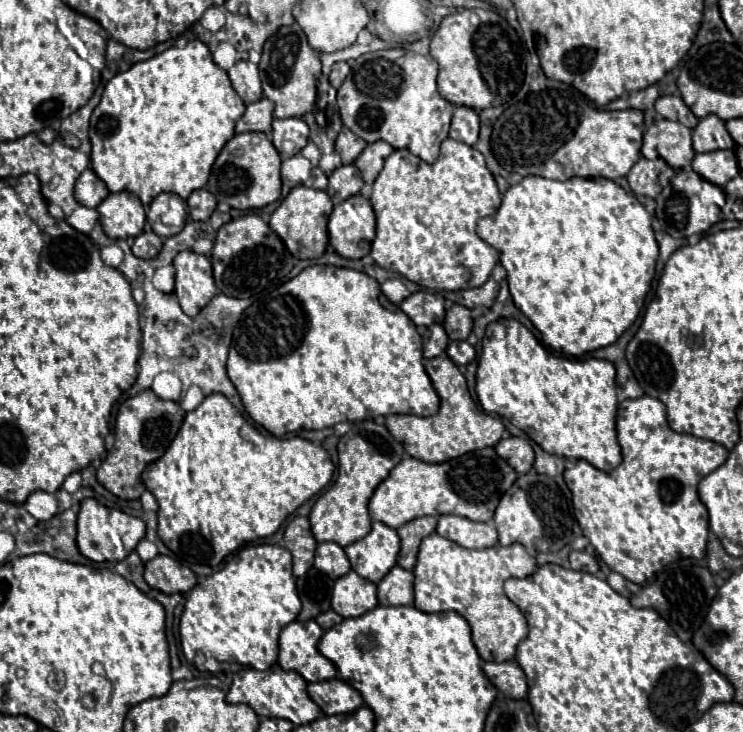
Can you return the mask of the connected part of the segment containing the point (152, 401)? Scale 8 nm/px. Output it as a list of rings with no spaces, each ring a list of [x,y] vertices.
[[[143,390],[137,396],[127,398],[115,418],[114,444],[107,452],[103,464],[97,470],[97,480],[115,496],[123,500],[135,500],[145,492],[141,484],[141,472],[145,466],[165,454],[169,444],[173,442],[181,422],[185,418],[185,410],[181,404],[159,398],[153,390]]]

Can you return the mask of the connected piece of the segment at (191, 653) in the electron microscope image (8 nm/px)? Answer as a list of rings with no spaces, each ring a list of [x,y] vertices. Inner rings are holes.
[[[271,544],[245,546],[219,572],[207,576],[189,592],[179,622],[183,654],[187,662],[191,662],[197,670],[211,674],[231,672],[239,666],[267,670],[277,660],[277,638],[281,628],[293,622],[299,610],[301,600],[297,596],[295,578],[291,574],[291,552],[287,552],[287,548]]]

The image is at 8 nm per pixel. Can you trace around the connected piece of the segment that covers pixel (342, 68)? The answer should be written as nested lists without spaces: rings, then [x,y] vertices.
[[[337,62],[337,64],[334,64],[329,76],[331,86],[339,88],[343,84],[343,80],[347,78],[347,74],[349,74],[349,65],[347,62]]]

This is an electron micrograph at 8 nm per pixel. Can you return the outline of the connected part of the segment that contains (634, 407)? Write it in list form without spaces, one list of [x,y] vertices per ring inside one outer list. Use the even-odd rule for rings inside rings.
[[[653,396],[623,400],[617,408],[617,438],[623,462],[611,470],[601,472],[585,460],[577,460],[565,470],[565,484],[573,494],[575,518],[585,538],[595,548],[597,556],[629,582],[643,584],[663,566],[679,558],[703,558],[709,534],[709,516],[697,496],[699,482],[727,460],[727,450],[705,438],[673,432],[665,418],[665,404]]]

